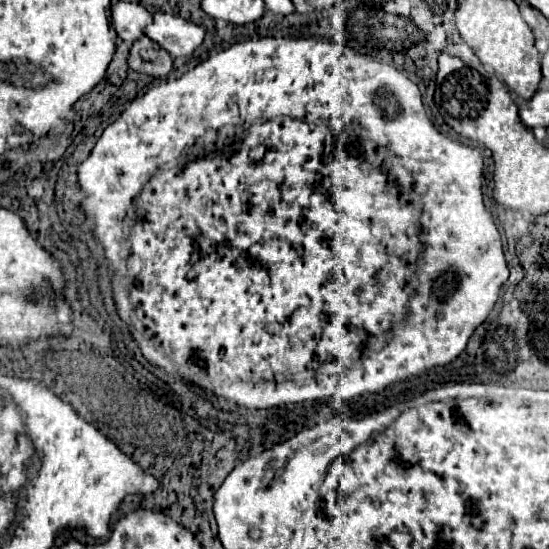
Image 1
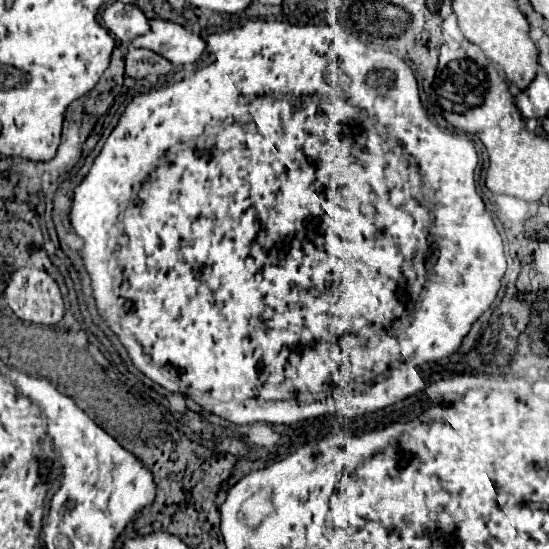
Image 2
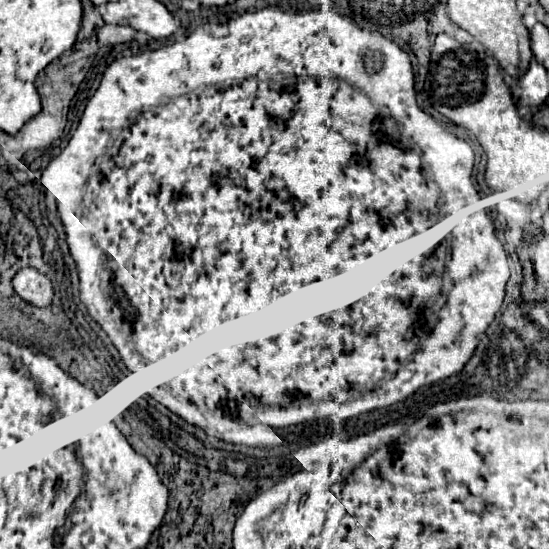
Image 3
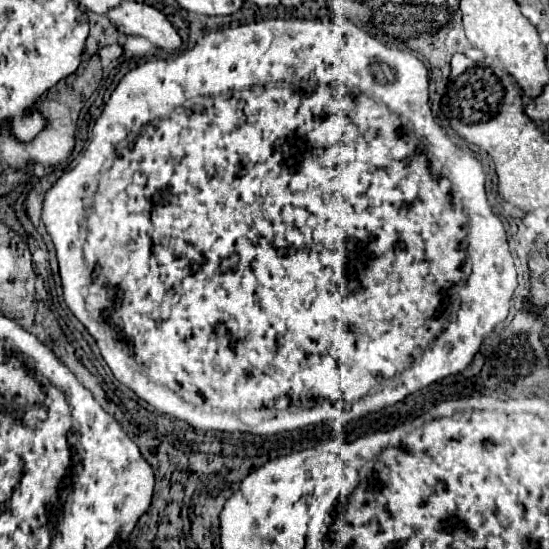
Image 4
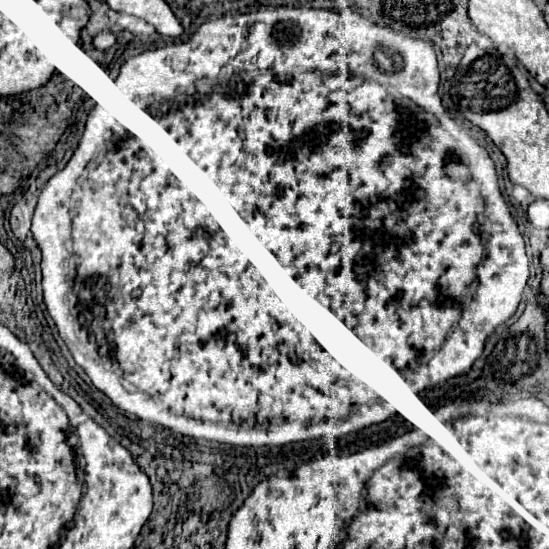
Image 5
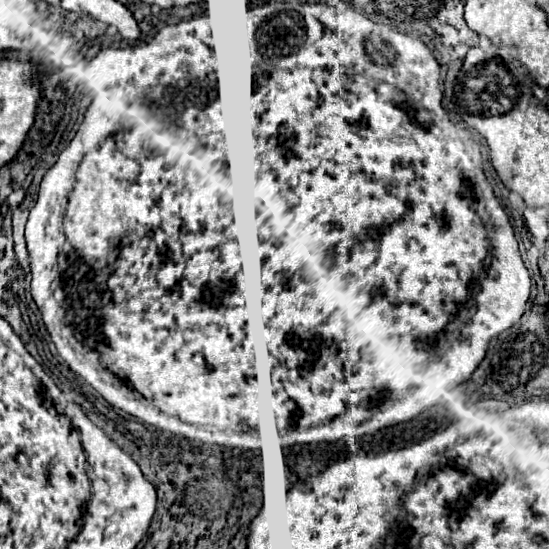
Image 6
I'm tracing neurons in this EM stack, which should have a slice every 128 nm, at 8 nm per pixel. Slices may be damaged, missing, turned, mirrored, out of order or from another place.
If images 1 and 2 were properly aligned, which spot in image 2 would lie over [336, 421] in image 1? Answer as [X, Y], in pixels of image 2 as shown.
[342, 430]

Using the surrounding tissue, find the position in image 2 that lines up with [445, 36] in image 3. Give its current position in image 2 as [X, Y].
[453, 47]

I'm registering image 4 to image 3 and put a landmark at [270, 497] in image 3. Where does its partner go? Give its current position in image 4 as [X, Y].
[254, 473]

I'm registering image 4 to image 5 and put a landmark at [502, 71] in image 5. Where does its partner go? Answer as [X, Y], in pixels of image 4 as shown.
[492, 82]

